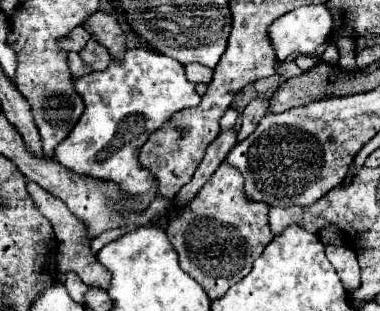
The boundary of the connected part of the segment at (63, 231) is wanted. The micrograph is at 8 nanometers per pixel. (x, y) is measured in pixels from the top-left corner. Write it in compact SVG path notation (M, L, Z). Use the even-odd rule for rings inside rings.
M27 181L27 191L31 195L31 199L35 201L37 209L51 221L53 225L53 231L57 235L57 241L59 241L59 255L57 255L57 269L67 273L67 271L75 271L81 281L85 285L95 285L95 287L101 287L101 289L107 289L109 285L109 271L105 271L105 267L97 261L97 257L91 253L89 249L89 237L87 237L87 231L85 231L85 225L67 209L67 205L59 199L59 197L53 197L49 195L41 185L37 185L35 181Z

